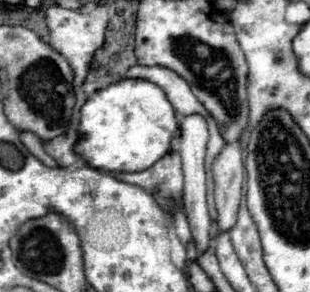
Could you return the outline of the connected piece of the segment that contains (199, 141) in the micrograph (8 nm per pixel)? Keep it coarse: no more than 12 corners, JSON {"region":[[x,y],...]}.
{"region":[[179,123],[183,203],[197,253],[211,247],[205,201],[207,123]]}

